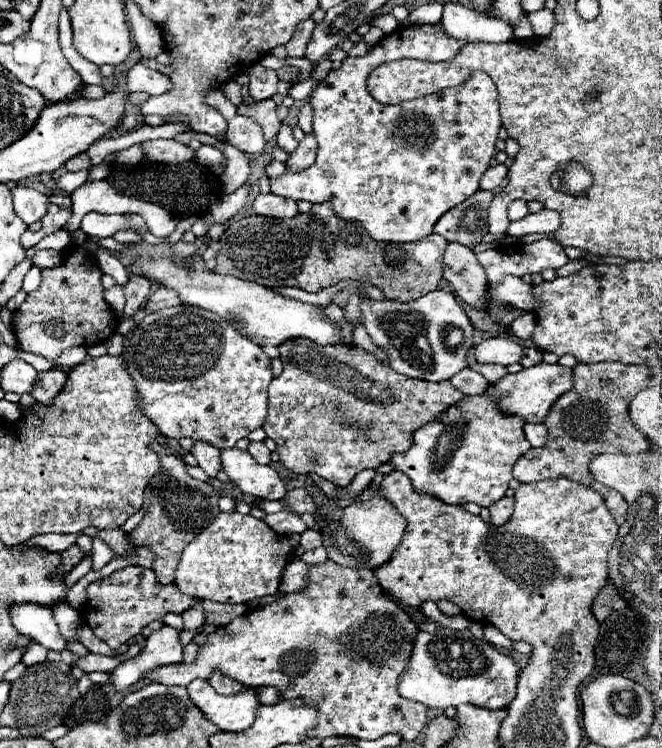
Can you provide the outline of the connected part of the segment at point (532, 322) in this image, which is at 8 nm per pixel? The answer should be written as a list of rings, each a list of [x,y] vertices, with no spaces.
[[[532,312],[520,314],[520,316],[512,322],[512,326],[510,326],[510,330],[512,330],[520,340],[530,340],[534,328],[536,328],[536,316],[534,316]]]

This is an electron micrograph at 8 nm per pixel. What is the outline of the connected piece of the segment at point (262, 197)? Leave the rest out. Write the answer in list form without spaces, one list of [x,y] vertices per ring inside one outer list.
[[[258,194],[254,200],[254,212],[262,216],[274,216],[274,218],[290,218],[298,214],[296,202],[284,196],[276,194]]]

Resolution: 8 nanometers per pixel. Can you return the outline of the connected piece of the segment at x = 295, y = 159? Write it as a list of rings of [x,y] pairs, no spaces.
[[[306,134],[304,140],[300,140],[296,152],[288,158],[286,166],[292,170],[302,170],[314,164],[314,158],[316,158],[316,140],[312,134]]]

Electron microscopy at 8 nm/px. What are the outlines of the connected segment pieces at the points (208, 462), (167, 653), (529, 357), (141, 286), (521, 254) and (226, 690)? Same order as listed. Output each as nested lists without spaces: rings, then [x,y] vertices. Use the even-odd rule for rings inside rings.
[[[196,440],[194,446],[190,448],[190,452],[196,456],[198,460],[198,466],[210,476],[214,478],[218,472],[220,472],[220,450],[210,444],[210,442],[202,442],[202,440]]]
[[[162,626],[150,634],[138,656],[124,660],[116,670],[110,672],[110,686],[118,692],[130,690],[134,684],[146,680],[146,674],[160,666],[182,662],[182,644],[178,640],[180,630]]]
[[[536,346],[524,348],[524,354],[522,354],[520,364],[522,364],[524,368],[528,368],[528,366],[534,366],[534,364],[538,364],[538,362],[542,362],[542,350],[538,350]]]
[[[134,278],[134,280],[130,280],[130,282],[124,286],[124,292],[126,292],[126,306],[124,306],[122,318],[134,316],[134,314],[142,308],[144,300],[150,296],[148,286],[150,286],[150,282],[148,282],[148,280],[140,280],[140,278]]]
[[[548,238],[530,244],[502,244],[498,248],[480,252],[476,258],[486,270],[488,284],[498,284],[506,276],[538,274],[548,268],[558,270],[570,262],[562,246]]]
[[[214,670],[214,672],[210,674],[208,682],[210,682],[210,684],[214,686],[214,690],[220,692],[220,694],[234,694],[234,692],[238,692],[240,688],[244,688],[240,682],[236,682],[234,678],[230,678],[230,676],[226,676],[226,674],[218,672],[218,670]]]

